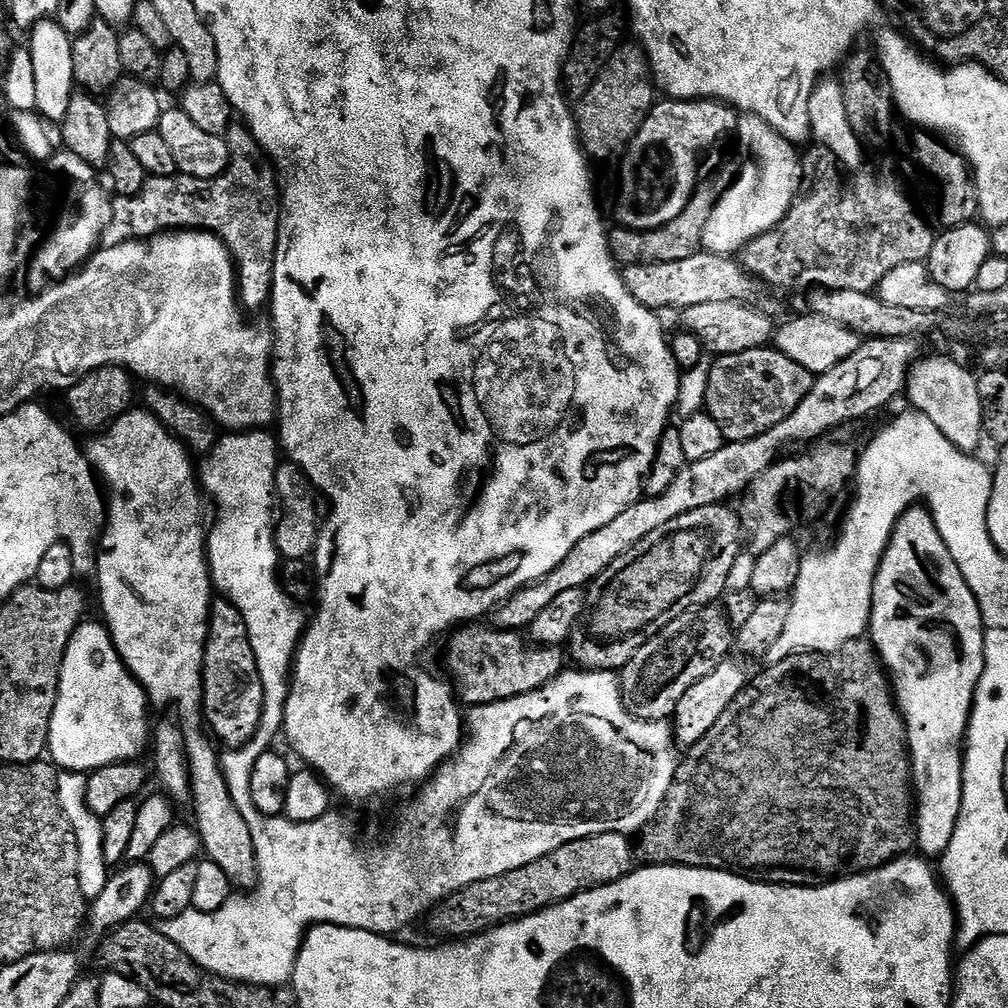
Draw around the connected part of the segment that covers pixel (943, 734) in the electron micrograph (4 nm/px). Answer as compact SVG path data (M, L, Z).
M924 506L907 508L896 519L874 578L870 639L890 677L896 706L908 731L916 806L916 848L924 858L944 855L960 817L964 742L968 735L968 719L972 717L972 703L976 701L976 687L984 668L985 631L976 599L966 586L966 578L962 578L962 570L958 570L958 562L954 562L950 550L942 542L932 513Z

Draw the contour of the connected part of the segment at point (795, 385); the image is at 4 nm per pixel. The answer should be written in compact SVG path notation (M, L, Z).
M774 346L718 356L711 362L704 408L708 416L718 422L718 430L722 430L728 442L742 442L766 434L766 430L778 426L782 418L790 418L790 414L798 410L798 402L812 389L813 373Z

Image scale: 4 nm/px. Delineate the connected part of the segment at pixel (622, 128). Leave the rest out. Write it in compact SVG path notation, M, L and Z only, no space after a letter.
M636 46L617 48L605 62L594 86L590 86L588 93L575 105L576 135L581 149L593 161L608 160L615 152L623 153L657 100L658 92L654 87L652 70L643 51Z

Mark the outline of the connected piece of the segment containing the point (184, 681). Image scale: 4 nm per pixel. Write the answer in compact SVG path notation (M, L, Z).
M147 410L122 413L89 440L92 441L88 448L86 444L88 463L106 485L107 495L108 492L112 495L112 501L106 504L108 525L105 528L103 525L98 540L94 573L94 581L100 587L103 623L112 635L118 654L124 659L124 665L143 686L149 701L155 707L157 704L160 708L176 708L177 714L181 716L178 723L184 729L184 749L192 783L190 802L196 810L194 827L200 833L203 855L226 874L233 889L251 890L256 887L258 878L254 838L250 838L250 826L246 826L246 818L242 818L238 806L234 806L234 798L230 798L230 788L220 768L221 753L216 752L217 745L206 731L206 721L202 715L204 647L208 641L208 611L212 608L214 589L208 569L206 520L204 524L204 516L200 513L201 493L198 491L197 477L196 480L192 477L193 457L184 441L173 436Z

